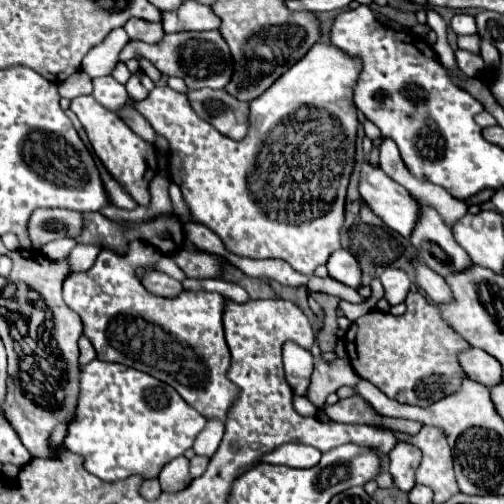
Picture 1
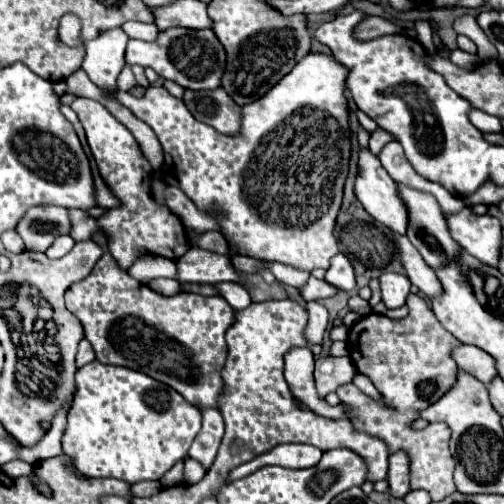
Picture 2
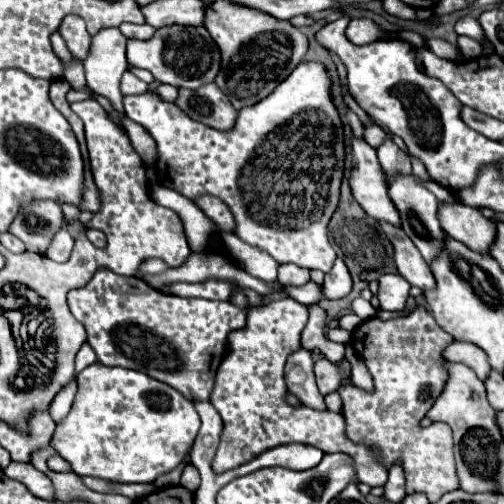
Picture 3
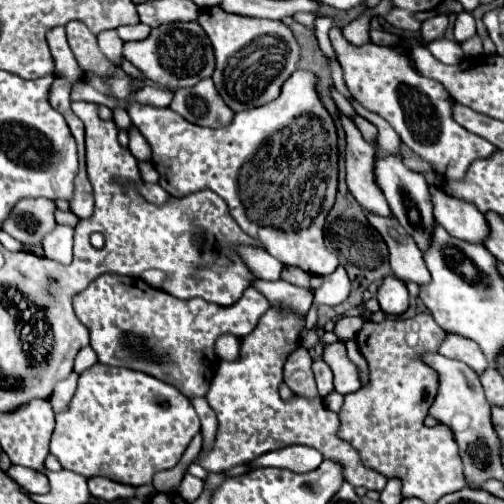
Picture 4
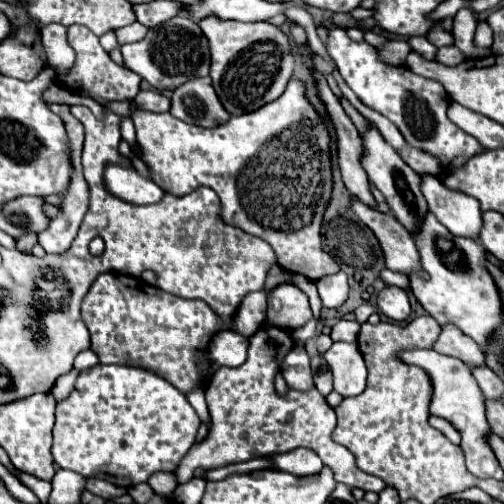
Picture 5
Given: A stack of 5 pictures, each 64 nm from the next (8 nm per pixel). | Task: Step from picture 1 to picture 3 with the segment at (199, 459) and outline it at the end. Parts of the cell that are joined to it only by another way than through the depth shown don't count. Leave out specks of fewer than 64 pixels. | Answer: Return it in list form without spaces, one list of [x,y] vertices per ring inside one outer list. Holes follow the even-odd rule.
[[[186,464],[184,466],[184,472],[182,472],[182,478],[180,478],[180,486],[188,488],[188,490],[194,490],[200,486],[200,472],[194,464]]]

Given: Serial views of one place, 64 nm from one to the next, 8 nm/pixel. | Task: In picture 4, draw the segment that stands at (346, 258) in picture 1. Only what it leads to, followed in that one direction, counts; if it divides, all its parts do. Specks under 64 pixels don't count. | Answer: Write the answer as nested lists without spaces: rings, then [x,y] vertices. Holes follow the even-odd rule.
[[[338,266],[336,272],[324,276],[324,284],[316,290],[314,294],[314,302],[316,304],[328,304],[328,306],[336,306],[340,302],[344,302],[350,294],[350,280],[348,274],[344,272],[344,266]]]

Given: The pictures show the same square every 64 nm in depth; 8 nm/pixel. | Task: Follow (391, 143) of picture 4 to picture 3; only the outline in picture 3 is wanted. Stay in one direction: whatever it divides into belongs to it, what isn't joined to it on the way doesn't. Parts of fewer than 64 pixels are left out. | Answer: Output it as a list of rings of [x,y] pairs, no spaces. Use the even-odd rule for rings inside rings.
[[[386,140],[378,148],[378,160],[384,171],[389,174],[400,174],[400,176],[414,176],[412,174],[412,162],[410,156],[401,150],[392,140]]]

